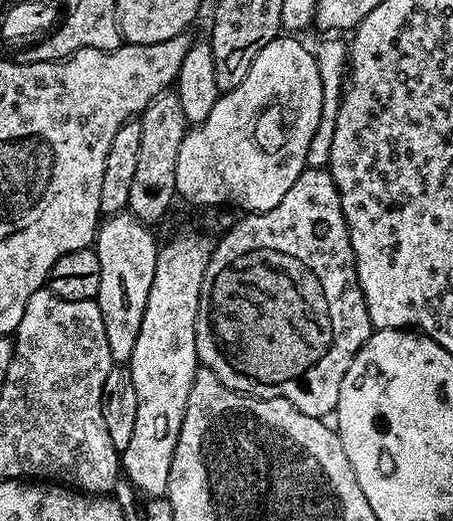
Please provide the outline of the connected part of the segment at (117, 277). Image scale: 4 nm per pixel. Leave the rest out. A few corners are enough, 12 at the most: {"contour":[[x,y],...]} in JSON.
{"contour":[[129,211],[96,237],[96,299],[118,366],[130,363],[160,246]]}

